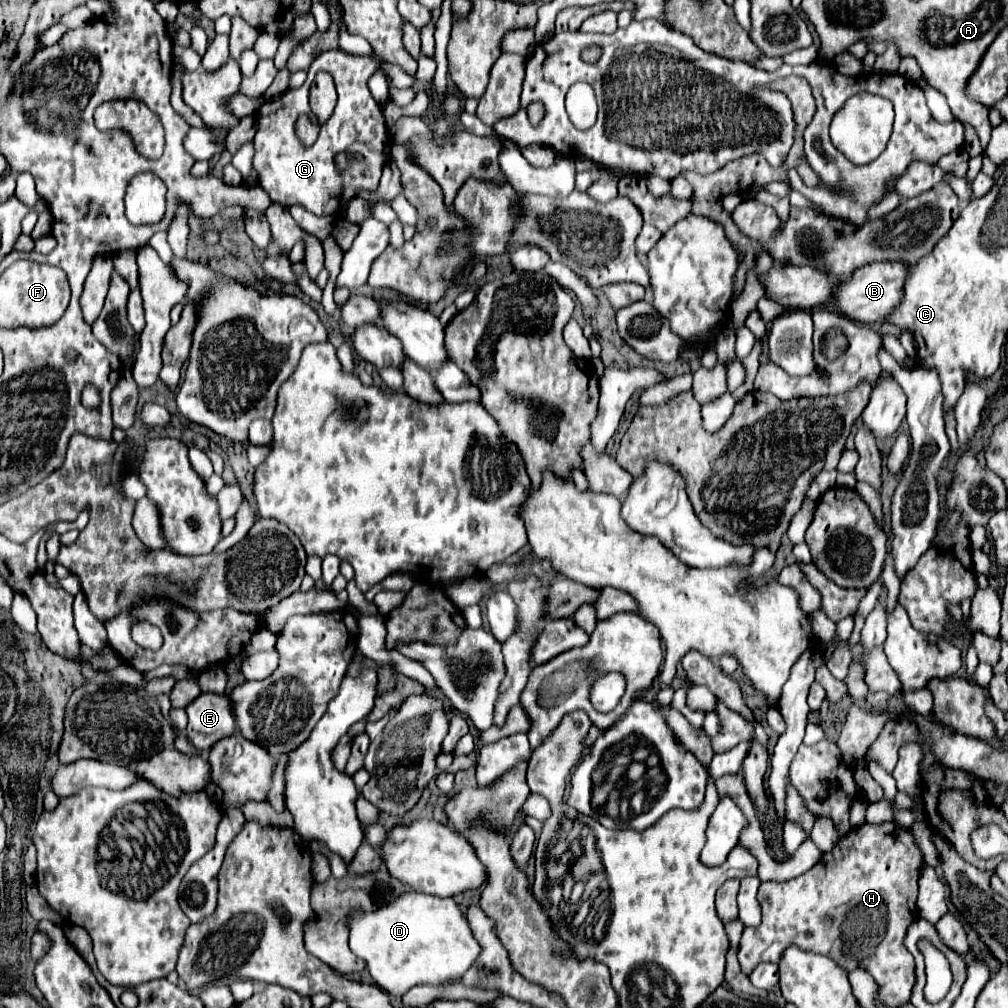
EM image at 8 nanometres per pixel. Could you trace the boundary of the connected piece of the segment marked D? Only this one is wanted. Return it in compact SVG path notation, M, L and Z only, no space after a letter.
M412 889L374 911L350 911L348 927L350 951L366 961L376 985L394 997L402 997L418 983L440 985L446 979L460 979L480 953L454 899L440 899Z

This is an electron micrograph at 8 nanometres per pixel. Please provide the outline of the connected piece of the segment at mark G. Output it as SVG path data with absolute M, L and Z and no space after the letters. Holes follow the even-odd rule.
M342 49L326 51L308 69L308 79L298 89L288 89L280 99L266 101L258 111L258 129L254 137L254 159L252 167L258 173L258 185L268 193L272 203L289 208L294 204L304 205L314 215L340 215L344 205L354 197L358 189L376 191L380 173L382 173L382 151L388 143L388 131L384 127L384 117L380 105L372 99L368 89L368 79L380 71L380 63L368 55L352 55ZM318 71L332 75L338 103L330 119L322 125L320 135L314 145L306 147L294 129L294 123L300 115L316 117L308 107L308 89ZM348 151L350 155L362 155L364 161L352 163L352 169L338 171L336 155ZM338 199L336 205L332 201Z

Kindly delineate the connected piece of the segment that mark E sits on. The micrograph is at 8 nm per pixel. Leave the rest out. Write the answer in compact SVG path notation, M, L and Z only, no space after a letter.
M202 693L188 707L188 739L202 751L208 751L218 739L234 733L236 723L230 711L230 701L226 695Z

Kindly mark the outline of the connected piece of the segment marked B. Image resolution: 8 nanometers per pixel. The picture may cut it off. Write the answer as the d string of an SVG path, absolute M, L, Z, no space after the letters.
M870 263L870 265L856 269L852 277L838 283L838 291L834 291L836 311L860 323L882 321L900 303L906 273L908 273L908 267L902 263Z

